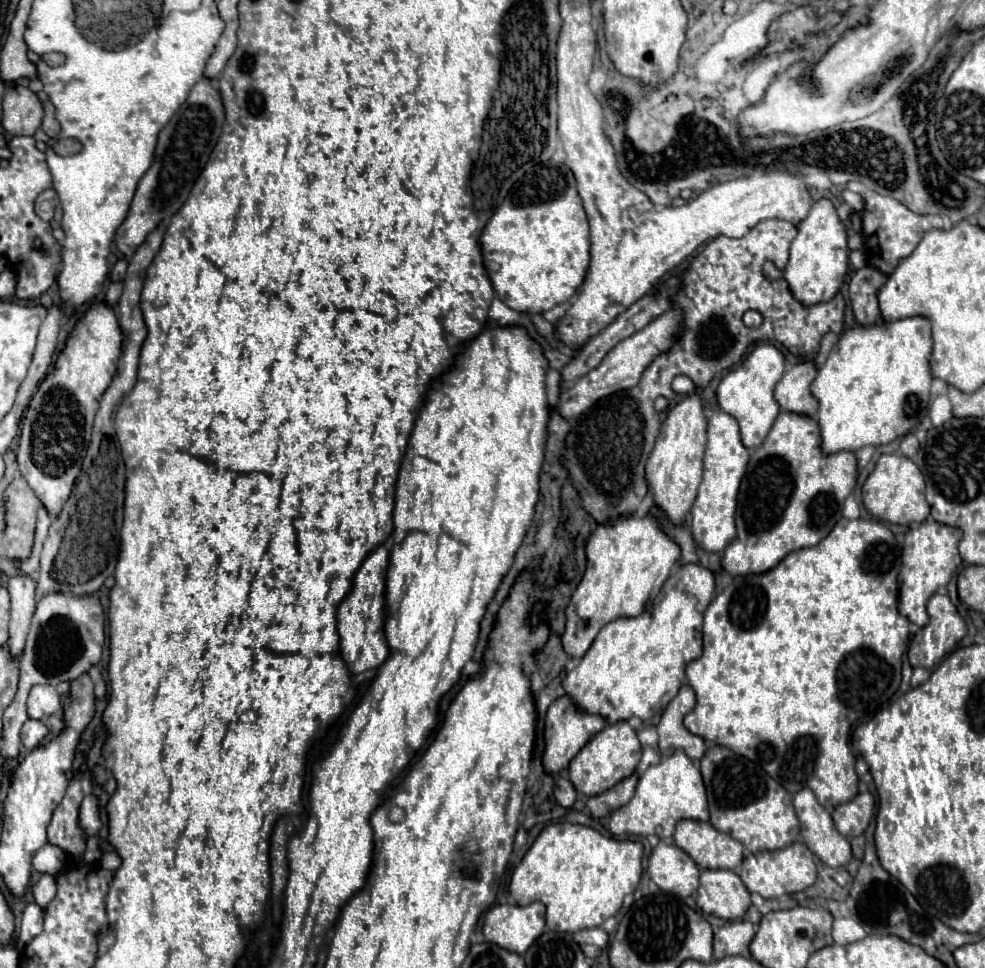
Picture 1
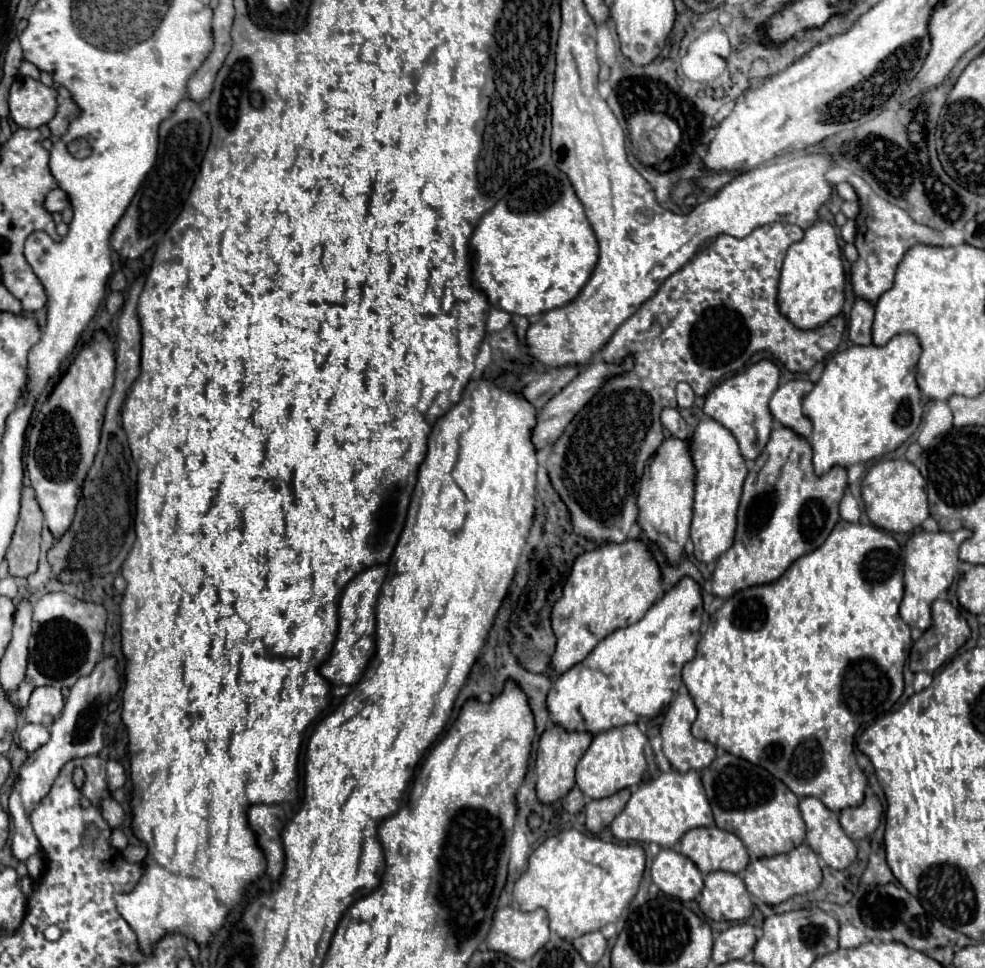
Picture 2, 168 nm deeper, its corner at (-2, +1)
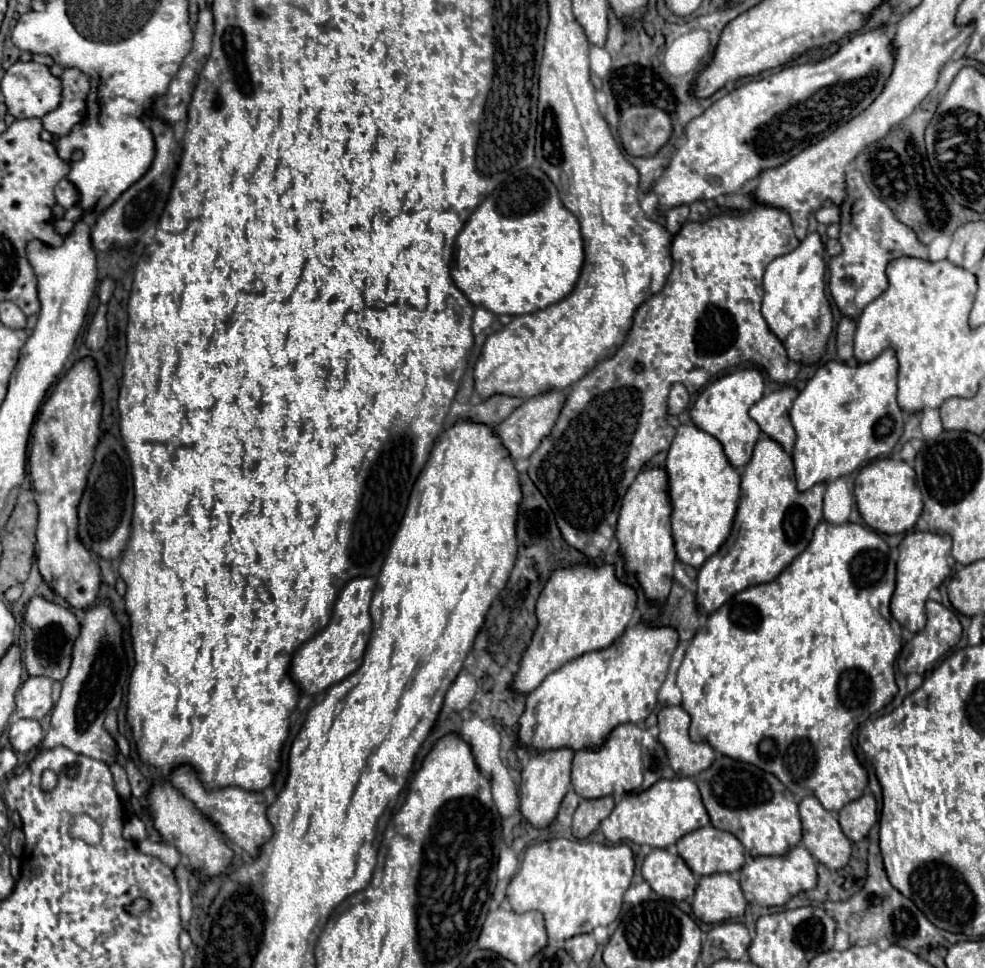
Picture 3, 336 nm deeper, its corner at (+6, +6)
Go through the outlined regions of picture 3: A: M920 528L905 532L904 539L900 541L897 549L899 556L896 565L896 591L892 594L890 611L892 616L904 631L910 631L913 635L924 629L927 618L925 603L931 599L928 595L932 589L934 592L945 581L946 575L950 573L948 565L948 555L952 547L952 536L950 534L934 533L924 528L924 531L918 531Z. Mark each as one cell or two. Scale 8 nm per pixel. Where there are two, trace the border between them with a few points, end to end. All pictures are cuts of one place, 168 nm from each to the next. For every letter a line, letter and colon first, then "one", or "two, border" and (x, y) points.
A: one

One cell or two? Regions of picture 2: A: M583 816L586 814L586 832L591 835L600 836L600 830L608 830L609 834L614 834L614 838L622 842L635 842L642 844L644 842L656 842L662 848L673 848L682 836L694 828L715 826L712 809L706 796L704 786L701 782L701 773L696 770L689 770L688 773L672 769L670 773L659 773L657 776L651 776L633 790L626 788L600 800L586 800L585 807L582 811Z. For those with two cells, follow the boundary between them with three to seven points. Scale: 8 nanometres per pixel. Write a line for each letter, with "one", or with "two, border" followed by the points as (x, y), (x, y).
A: two, border (632, 790), (625, 806), (608, 825), (608, 829)

